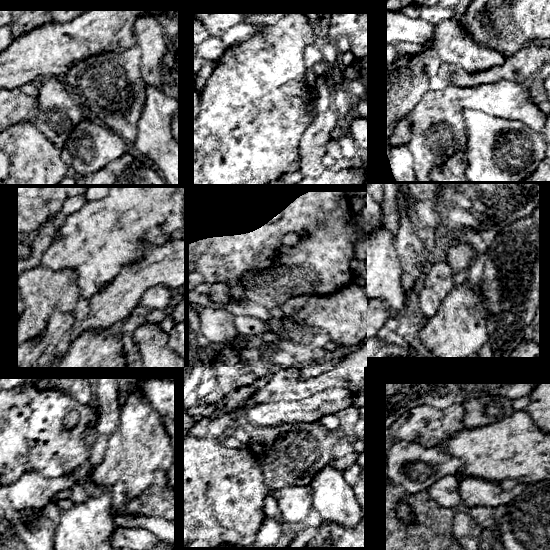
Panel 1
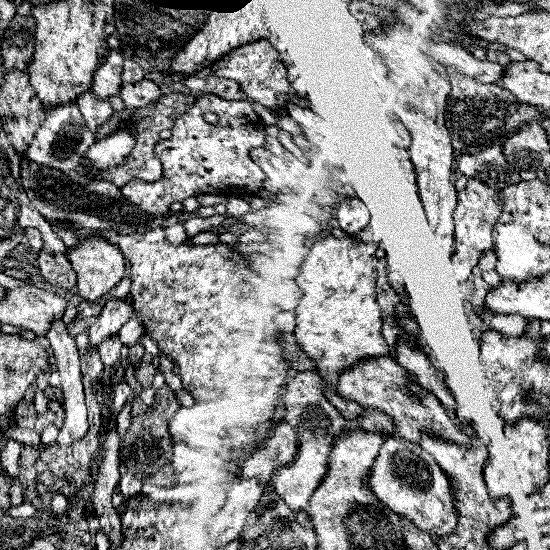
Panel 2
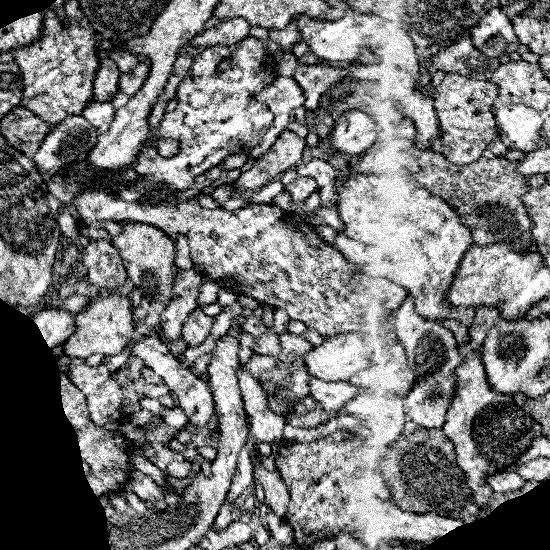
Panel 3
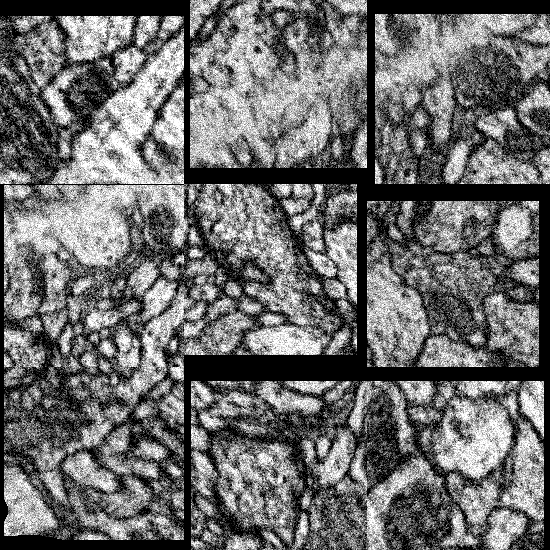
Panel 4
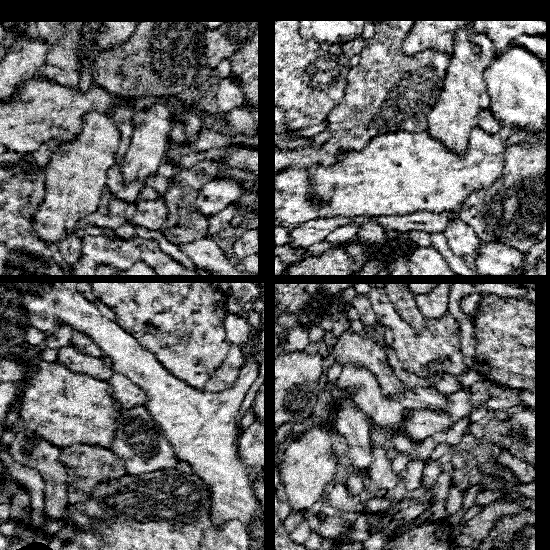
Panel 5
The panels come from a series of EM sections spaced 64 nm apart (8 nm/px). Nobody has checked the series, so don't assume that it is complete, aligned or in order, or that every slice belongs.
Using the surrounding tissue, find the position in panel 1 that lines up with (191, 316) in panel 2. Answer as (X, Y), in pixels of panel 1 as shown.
(243, 113)

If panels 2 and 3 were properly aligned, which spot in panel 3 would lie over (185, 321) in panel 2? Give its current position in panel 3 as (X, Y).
(266, 272)

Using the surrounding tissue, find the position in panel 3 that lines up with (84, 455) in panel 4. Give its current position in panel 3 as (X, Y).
(197, 547)

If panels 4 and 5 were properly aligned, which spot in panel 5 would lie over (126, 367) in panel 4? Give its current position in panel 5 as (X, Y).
(436, 432)

